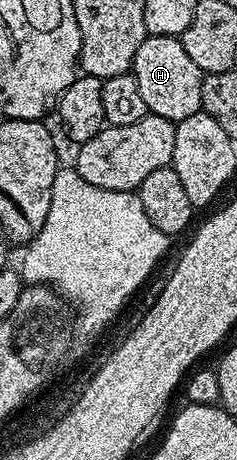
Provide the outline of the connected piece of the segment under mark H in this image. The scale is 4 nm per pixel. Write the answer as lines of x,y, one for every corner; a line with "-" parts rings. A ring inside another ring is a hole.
148,36
141,42
133,58
131,72
137,78
137,87
141,90
141,99
145,101
148,113
176,122
197,114
202,109
202,82
204,72
185,54
185,46
178,36

